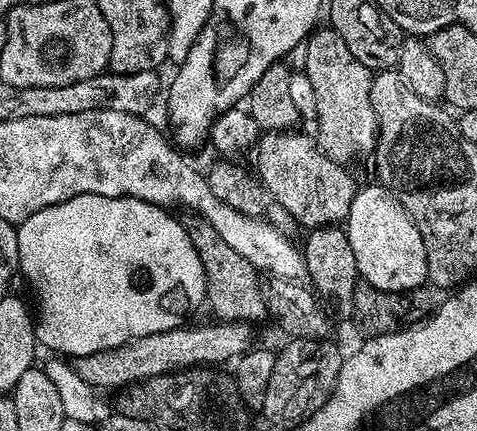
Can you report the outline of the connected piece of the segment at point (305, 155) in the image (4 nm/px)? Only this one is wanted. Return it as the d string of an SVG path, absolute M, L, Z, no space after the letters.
M284 130L282 132L264 131L253 145L255 152L254 175L268 193L271 192L283 203L285 211L307 224L308 229L324 226L339 226L346 221L349 206L353 206L353 198L357 191L357 183L347 173L348 169L339 161L329 158L319 147L319 141L314 135L306 136L300 130Z

